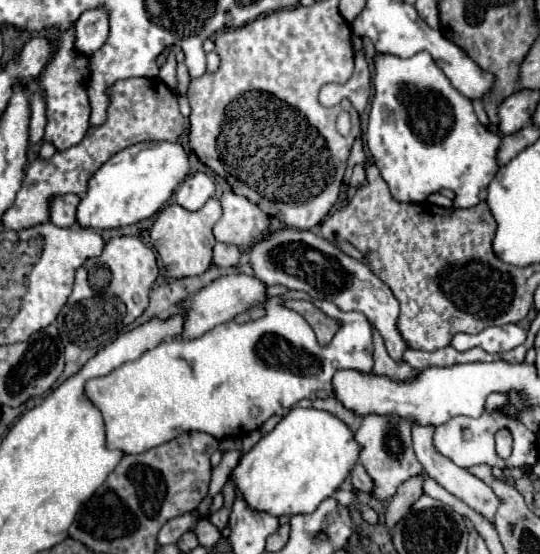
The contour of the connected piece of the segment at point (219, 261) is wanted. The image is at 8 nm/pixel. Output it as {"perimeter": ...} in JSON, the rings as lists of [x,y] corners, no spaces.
{"perimeter":[[[217,243],[213,249],[213,263],[217,267],[235,267],[239,265],[239,257],[241,257],[241,251],[235,245]]]}

